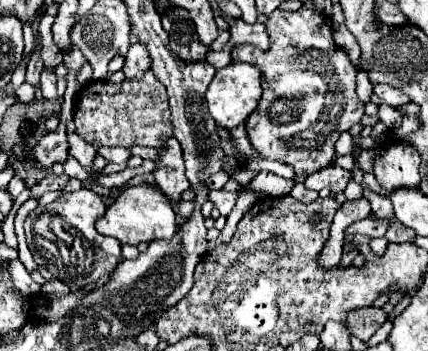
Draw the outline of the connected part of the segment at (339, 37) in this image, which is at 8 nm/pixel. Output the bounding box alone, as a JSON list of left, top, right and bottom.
[334,25,360,67]

